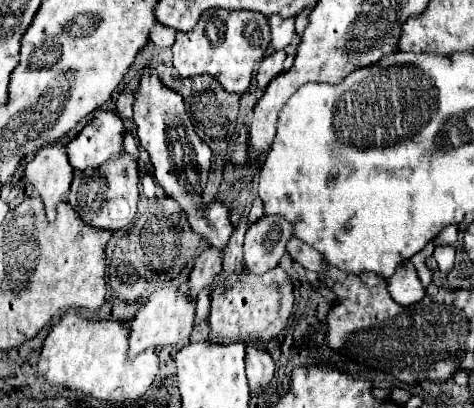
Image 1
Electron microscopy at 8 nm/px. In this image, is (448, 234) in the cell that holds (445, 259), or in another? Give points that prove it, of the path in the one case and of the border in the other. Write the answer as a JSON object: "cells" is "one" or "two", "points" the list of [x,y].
{"cells":"two","points":[[436,246],[451,245],[457,247]]}

